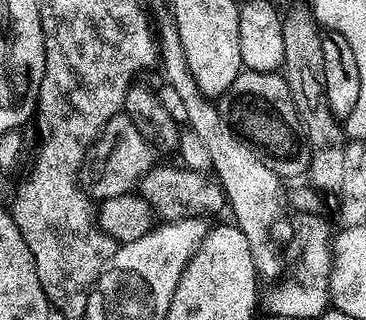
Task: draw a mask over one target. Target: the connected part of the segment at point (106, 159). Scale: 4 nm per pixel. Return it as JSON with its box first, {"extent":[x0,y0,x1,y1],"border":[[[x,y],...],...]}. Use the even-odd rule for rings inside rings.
{"extent":[87,114,157,201],"border":[[[121,114],[110,118],[110,122],[104,127],[103,134],[96,141],[90,153],[92,181],[87,181],[87,191],[97,201],[118,198],[127,192],[135,193],[140,182],[157,163],[155,150],[157,151],[153,141],[141,132],[131,116]]]}

